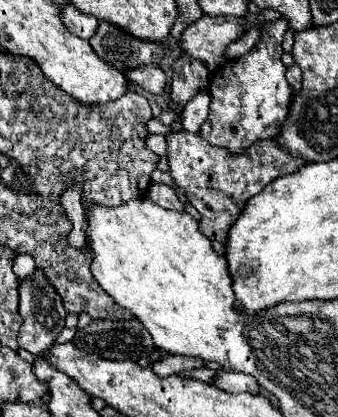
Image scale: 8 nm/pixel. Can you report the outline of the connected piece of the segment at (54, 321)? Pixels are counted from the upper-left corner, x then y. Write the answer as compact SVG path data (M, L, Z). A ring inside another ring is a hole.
M36 269L36 275L32 279L20 283L20 315L24 319L24 325L18 331L18 345L34 355L46 351L54 343L54 337L65 327L66 311L62 307L62 299L40 269Z

